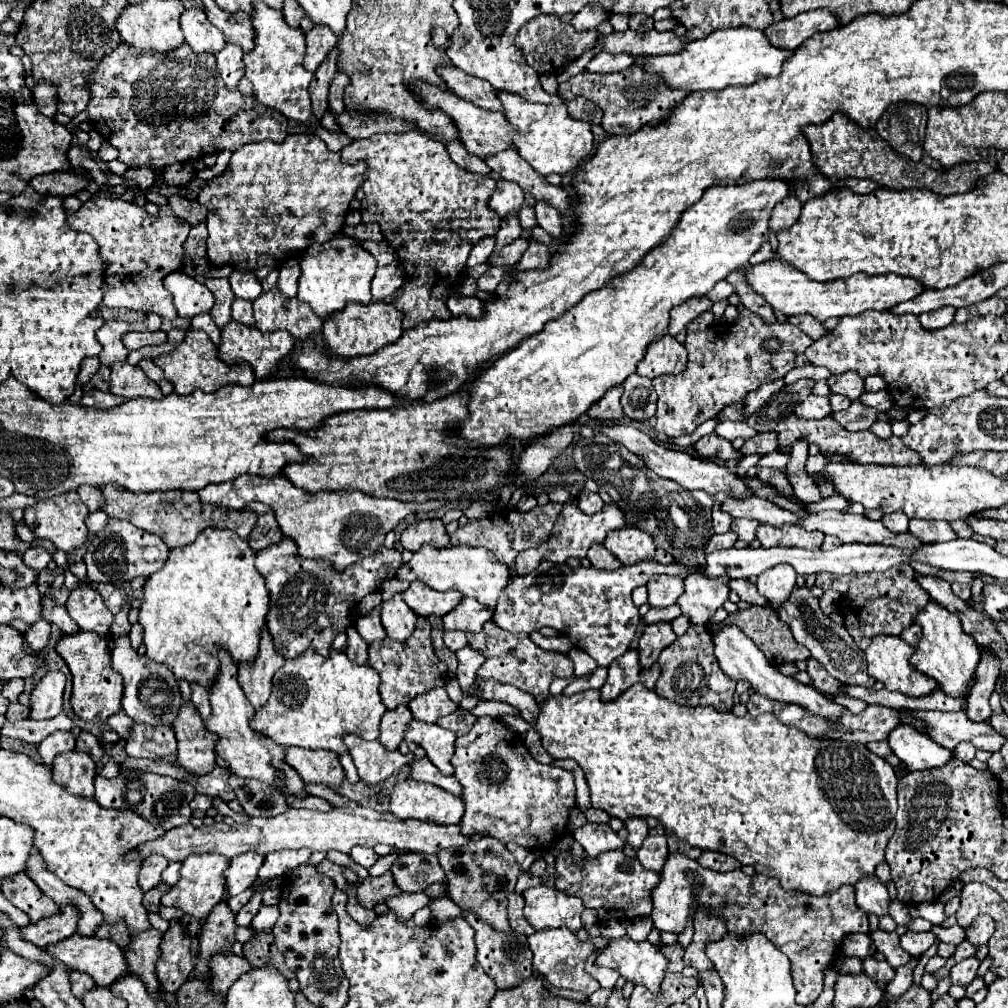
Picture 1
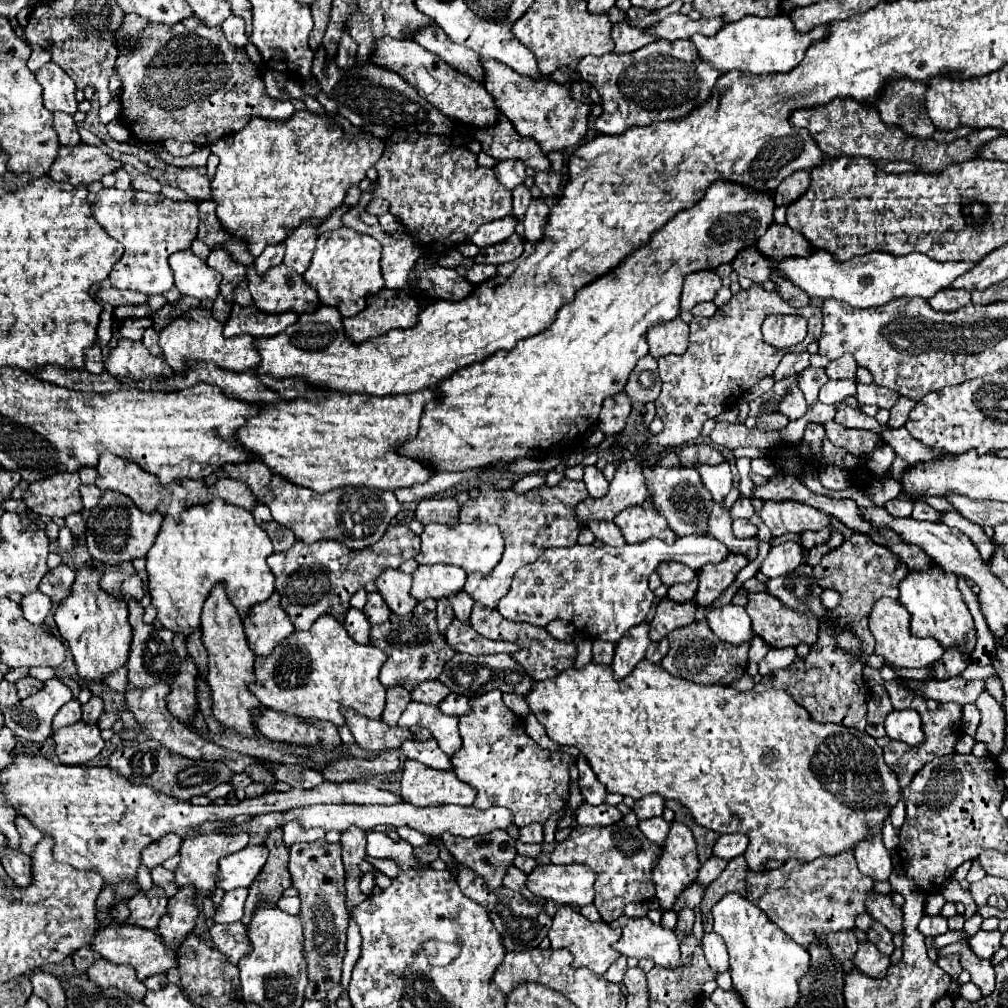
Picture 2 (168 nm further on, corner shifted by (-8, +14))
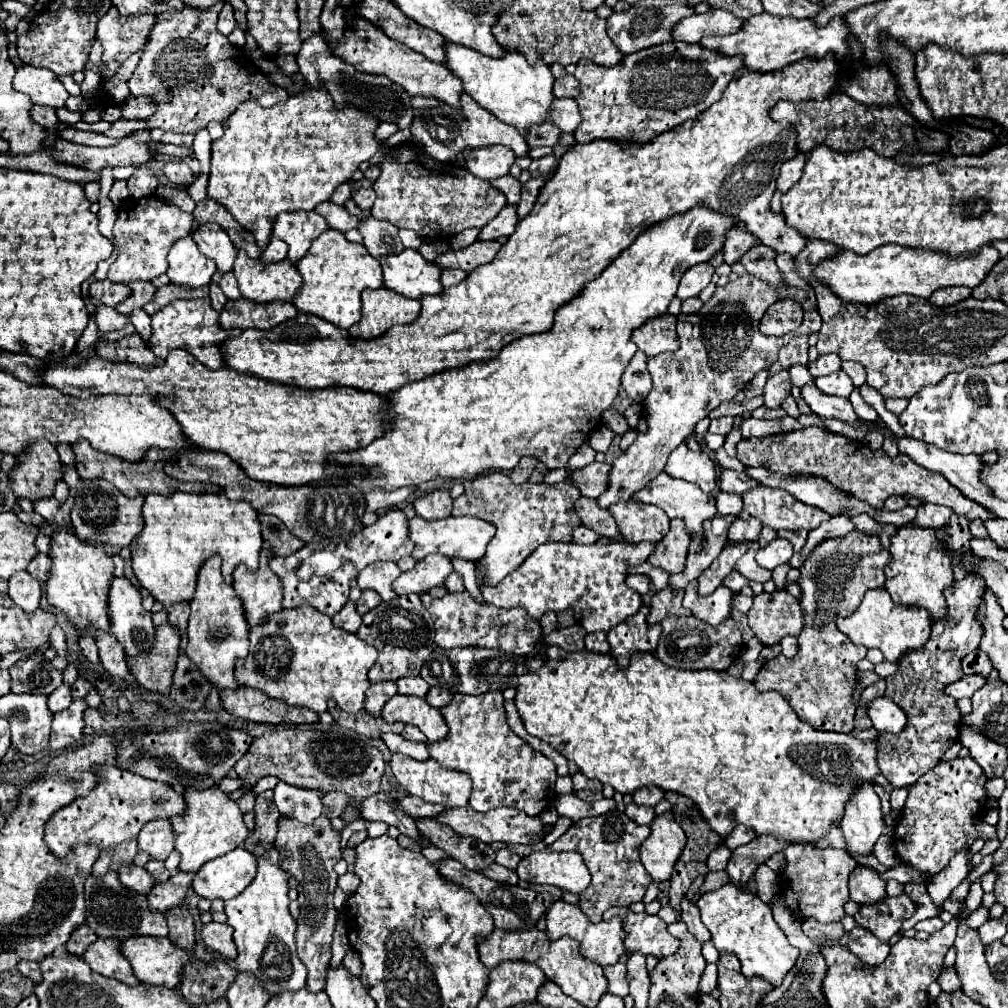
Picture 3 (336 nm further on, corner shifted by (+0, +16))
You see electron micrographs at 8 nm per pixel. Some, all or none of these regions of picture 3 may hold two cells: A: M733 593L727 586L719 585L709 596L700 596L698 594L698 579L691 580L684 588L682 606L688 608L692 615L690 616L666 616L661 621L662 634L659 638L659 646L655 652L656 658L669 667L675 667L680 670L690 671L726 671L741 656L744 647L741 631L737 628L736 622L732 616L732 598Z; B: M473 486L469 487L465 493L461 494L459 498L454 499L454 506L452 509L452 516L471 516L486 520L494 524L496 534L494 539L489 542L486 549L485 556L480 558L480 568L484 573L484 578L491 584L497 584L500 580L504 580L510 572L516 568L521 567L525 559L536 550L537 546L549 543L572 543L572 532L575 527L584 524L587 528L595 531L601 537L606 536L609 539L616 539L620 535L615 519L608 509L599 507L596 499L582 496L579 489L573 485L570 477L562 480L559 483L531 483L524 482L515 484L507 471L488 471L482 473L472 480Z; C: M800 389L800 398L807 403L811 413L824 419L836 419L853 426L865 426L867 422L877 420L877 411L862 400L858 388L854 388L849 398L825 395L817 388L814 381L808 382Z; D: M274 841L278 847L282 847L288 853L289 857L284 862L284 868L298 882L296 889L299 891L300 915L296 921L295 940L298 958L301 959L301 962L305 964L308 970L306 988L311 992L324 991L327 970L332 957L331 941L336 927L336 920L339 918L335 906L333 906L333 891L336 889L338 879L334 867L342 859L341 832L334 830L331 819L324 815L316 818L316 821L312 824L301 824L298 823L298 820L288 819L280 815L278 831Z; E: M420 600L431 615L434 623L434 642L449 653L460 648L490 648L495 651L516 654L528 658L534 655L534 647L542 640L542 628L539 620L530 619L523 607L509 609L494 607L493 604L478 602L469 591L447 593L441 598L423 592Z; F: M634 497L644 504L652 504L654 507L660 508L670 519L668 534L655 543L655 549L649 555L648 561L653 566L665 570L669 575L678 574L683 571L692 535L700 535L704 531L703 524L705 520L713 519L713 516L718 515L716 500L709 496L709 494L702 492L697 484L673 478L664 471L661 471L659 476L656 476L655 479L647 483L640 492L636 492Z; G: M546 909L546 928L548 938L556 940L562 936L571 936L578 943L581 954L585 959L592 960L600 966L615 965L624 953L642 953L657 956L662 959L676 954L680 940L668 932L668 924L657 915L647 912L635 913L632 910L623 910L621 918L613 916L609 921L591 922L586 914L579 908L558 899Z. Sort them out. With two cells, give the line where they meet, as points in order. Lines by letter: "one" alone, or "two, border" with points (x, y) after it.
A: two, border (692, 615), (695, 615), (710, 626), (718, 626), (730, 617)
B: two, border (581, 495), (575, 501), (573, 508), (582, 523)
C: two, border (848, 398), (852, 409), (866, 422)
D: one
E: one
F: two, border (670, 519), (679, 518), (691, 535)
G: two, border (621, 918), (620, 920), (625, 932), (623, 944), (627, 952)

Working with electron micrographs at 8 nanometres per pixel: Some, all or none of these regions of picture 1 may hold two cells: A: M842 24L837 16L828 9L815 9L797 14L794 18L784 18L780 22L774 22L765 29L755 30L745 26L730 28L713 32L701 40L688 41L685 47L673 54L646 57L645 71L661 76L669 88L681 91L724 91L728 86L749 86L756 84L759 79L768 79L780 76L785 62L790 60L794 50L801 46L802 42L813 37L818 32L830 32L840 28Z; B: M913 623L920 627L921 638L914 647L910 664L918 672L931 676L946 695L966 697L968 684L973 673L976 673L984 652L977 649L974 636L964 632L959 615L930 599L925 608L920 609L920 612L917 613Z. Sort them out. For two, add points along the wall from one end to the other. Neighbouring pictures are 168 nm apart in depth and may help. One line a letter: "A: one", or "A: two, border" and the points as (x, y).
A: two, border (764, 31), (764, 35), (775, 46), (793, 51)
B: one

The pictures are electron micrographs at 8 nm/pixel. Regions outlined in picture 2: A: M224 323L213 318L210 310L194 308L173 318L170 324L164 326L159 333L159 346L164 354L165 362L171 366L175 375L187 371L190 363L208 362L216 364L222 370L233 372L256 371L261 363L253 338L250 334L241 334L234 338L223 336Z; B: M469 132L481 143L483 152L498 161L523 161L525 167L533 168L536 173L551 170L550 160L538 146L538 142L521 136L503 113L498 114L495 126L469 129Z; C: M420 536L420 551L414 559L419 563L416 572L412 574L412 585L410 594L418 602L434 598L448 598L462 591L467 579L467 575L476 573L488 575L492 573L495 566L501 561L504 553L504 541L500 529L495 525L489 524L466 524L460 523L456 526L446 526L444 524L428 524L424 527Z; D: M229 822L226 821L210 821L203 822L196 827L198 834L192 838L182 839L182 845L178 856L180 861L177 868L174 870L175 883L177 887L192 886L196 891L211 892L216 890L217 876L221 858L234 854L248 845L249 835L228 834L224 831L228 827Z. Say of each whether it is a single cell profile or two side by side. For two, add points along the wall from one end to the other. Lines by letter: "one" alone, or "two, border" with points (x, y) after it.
A: one
B: one
C: two, border (420, 565), (437, 562), (450, 563), (460, 567), (467, 574)
D: one

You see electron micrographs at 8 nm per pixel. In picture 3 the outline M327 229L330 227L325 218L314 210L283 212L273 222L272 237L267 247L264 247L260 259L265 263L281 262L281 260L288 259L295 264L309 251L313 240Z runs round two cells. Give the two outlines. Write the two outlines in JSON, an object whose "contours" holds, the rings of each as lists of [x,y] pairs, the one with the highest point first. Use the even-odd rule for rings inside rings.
{"contours":[[[[314,210],[283,212],[277,216],[277,219],[273,222],[272,236],[278,238],[278,240],[284,240],[285,243],[288,244],[288,260],[295,264],[309,251],[313,240],[320,236],[322,232],[326,232],[327,229],[330,229],[330,227],[325,218],[317,214]]],[[[272,236],[267,247],[264,247],[260,259],[265,263],[281,262],[288,259],[288,250],[289,246],[284,240]]]]}

